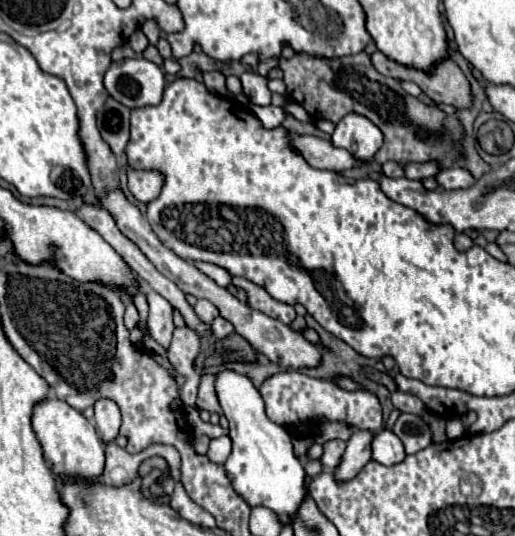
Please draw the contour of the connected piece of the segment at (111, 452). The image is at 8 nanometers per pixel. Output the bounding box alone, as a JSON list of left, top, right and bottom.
[101,442,169,486]

